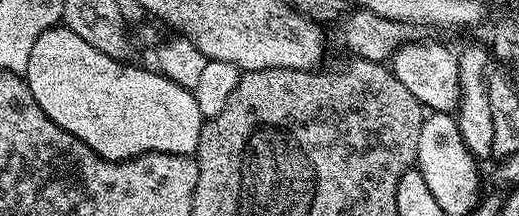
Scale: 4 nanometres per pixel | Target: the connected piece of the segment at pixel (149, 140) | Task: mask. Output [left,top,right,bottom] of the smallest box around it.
[25,24,205,162]

